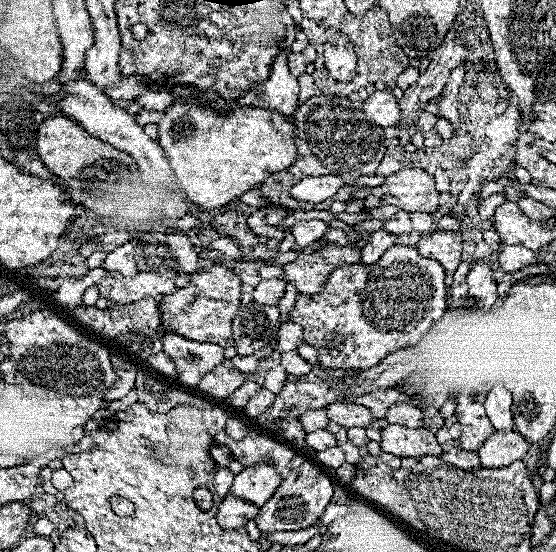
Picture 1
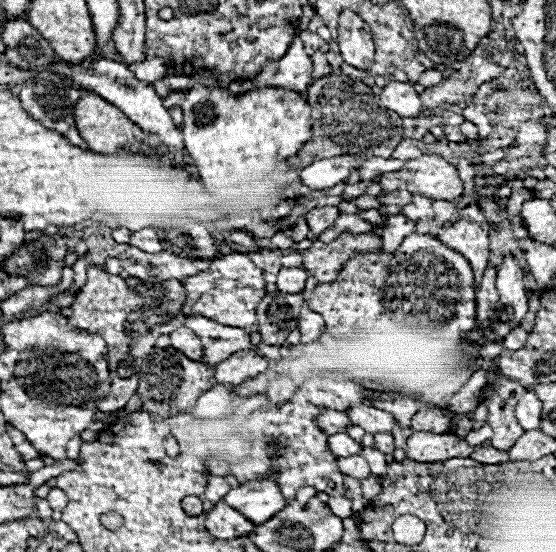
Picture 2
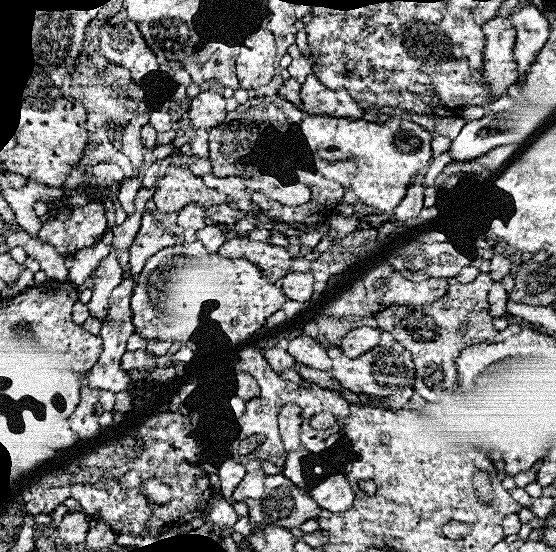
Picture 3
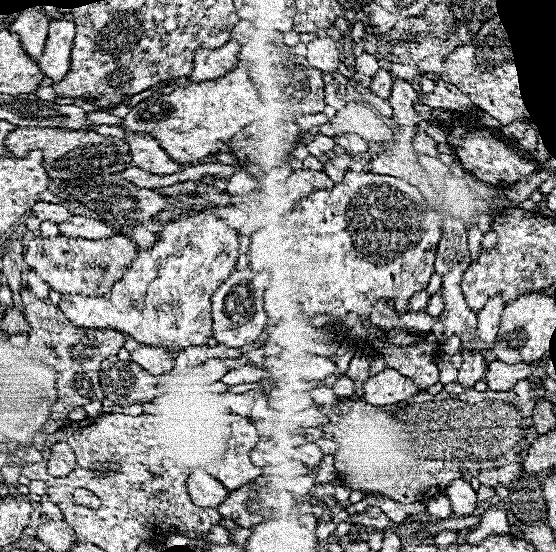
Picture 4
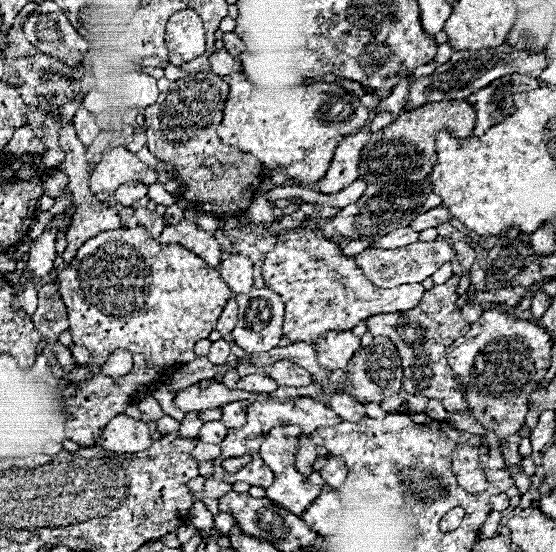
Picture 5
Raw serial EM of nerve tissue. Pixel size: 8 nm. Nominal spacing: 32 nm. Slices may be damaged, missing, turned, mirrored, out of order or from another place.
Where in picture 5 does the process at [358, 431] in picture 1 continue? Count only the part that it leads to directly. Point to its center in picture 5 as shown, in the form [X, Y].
[166, 425]

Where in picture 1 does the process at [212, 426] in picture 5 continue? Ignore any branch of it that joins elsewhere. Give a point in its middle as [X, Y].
[320, 440]

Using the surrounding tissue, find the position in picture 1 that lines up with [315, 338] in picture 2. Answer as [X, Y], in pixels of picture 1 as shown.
[292, 347]

